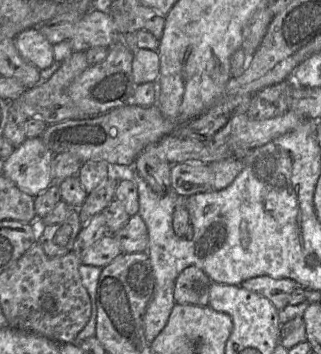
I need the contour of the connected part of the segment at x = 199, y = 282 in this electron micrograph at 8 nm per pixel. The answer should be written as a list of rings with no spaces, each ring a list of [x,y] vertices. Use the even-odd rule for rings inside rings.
[[[196,266],[185,268],[177,277],[174,287],[175,303],[181,305],[209,305],[212,280]]]

